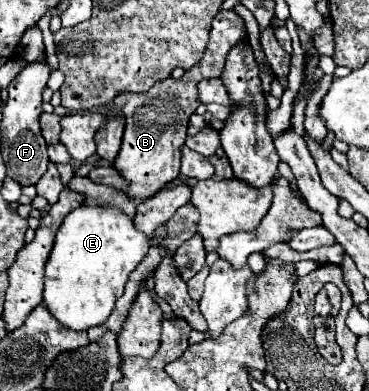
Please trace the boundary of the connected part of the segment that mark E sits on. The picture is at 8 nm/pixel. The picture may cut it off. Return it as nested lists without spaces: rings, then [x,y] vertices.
[[[79,206],[63,220],[51,256],[45,264],[43,306],[49,314],[71,330],[101,326],[123,294],[129,274],[139,266],[149,250],[149,240],[137,232],[131,218],[117,208]]]

